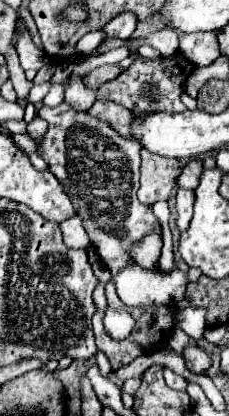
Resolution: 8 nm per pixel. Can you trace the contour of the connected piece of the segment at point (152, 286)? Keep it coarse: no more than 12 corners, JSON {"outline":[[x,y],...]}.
{"outline":[[94,262],[100,284],[110,280],[126,306],[176,306],[186,272],[126,266],[118,274]]}

